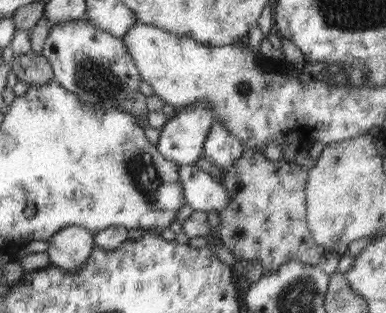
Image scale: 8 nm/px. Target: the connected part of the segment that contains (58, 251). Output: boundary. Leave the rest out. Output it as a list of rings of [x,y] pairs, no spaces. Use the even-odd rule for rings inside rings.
[[[68,226],[58,230],[54,237],[48,240],[48,253],[51,264],[76,274],[94,250],[93,233],[82,226]]]

